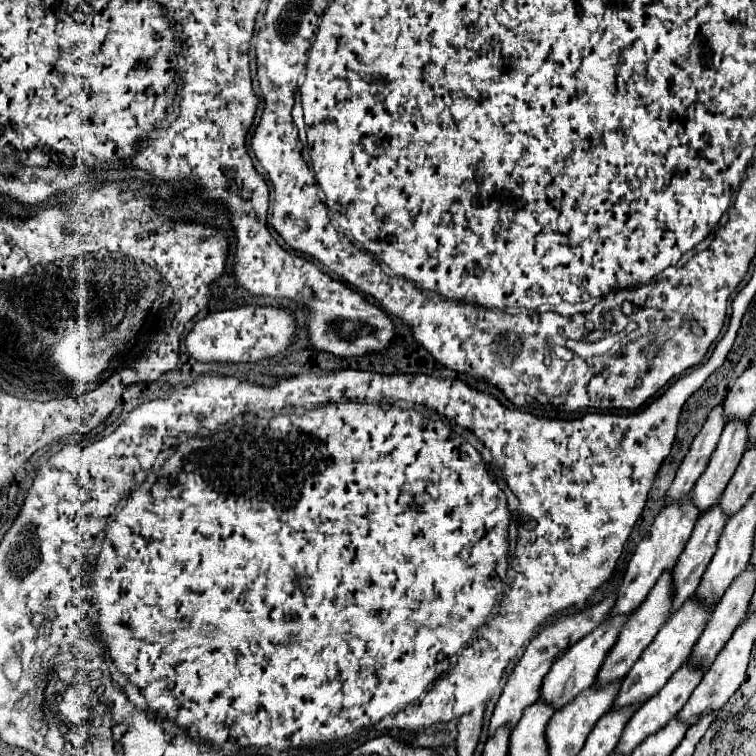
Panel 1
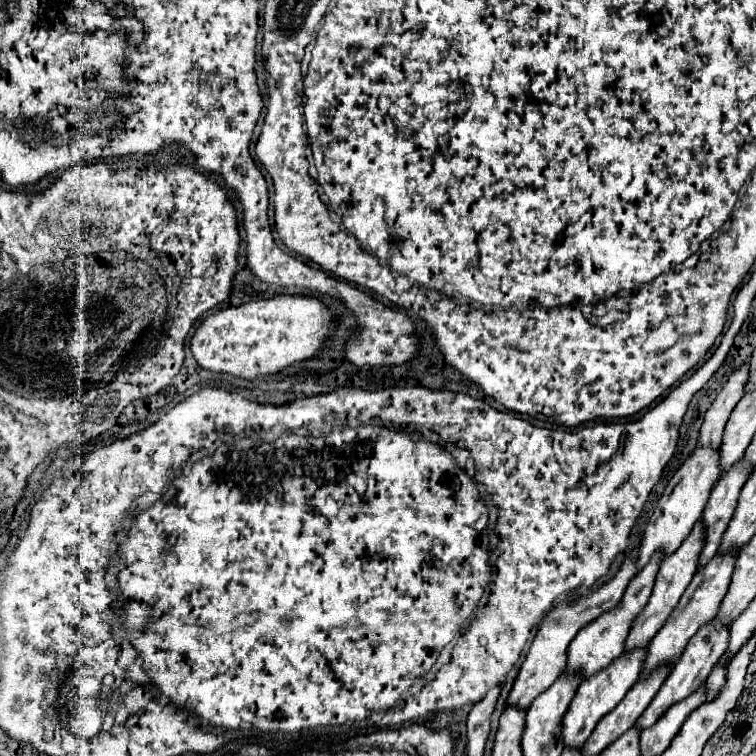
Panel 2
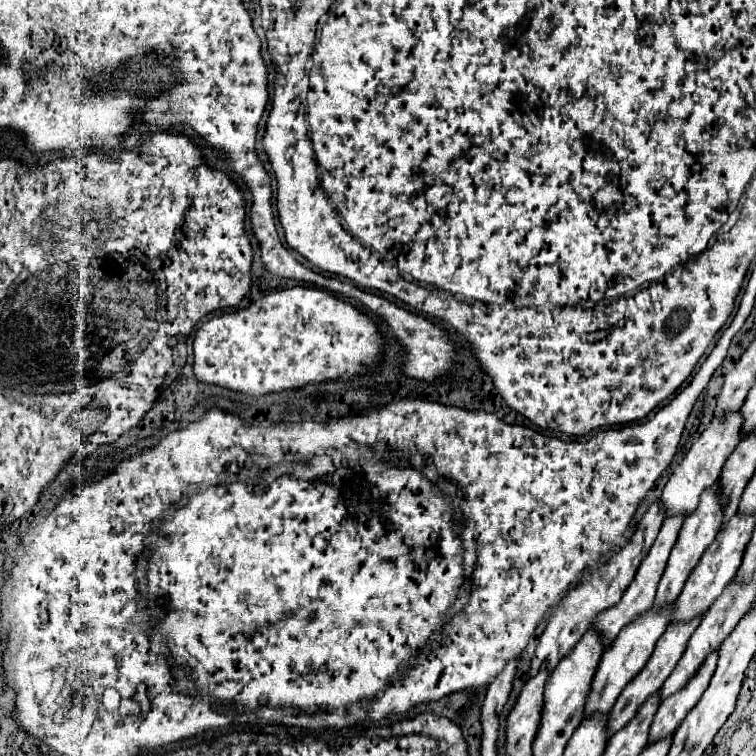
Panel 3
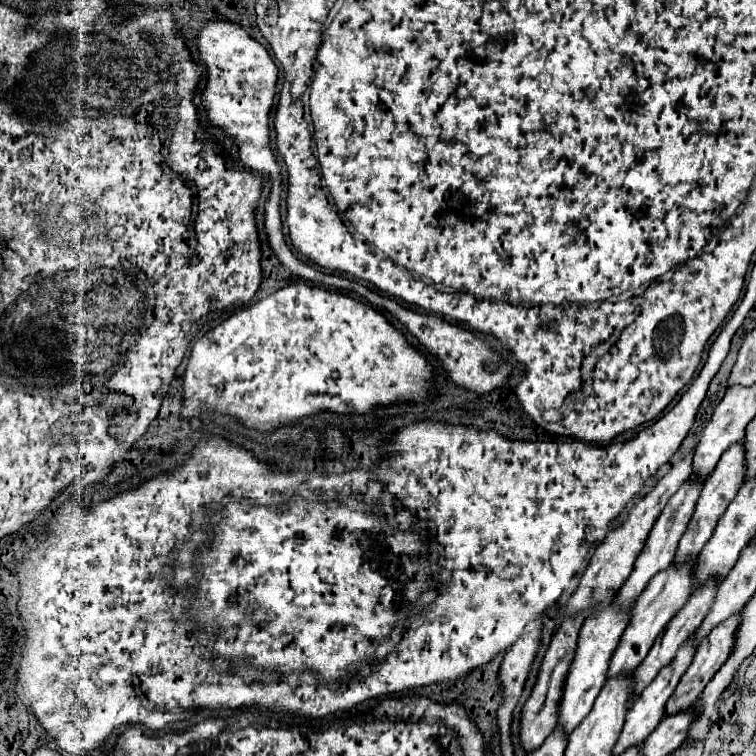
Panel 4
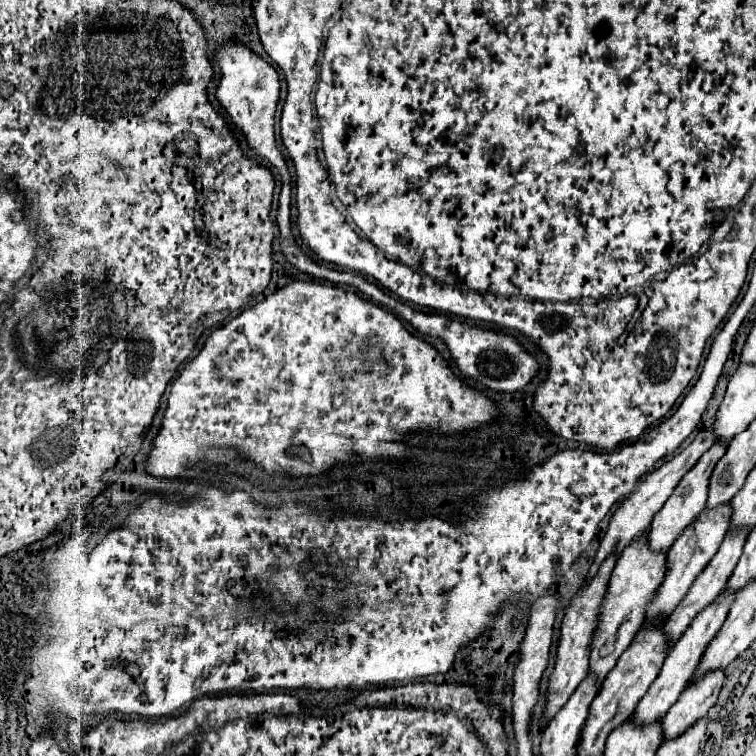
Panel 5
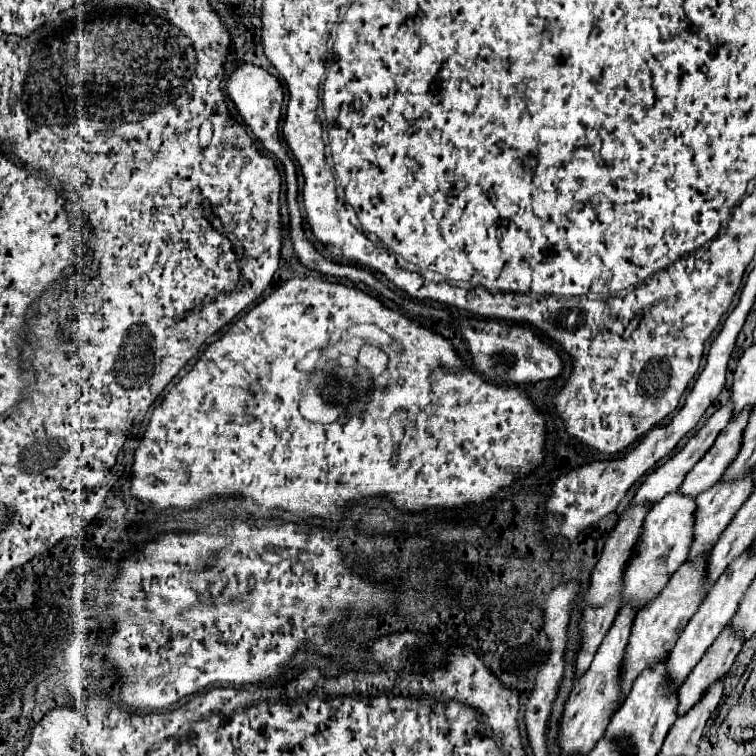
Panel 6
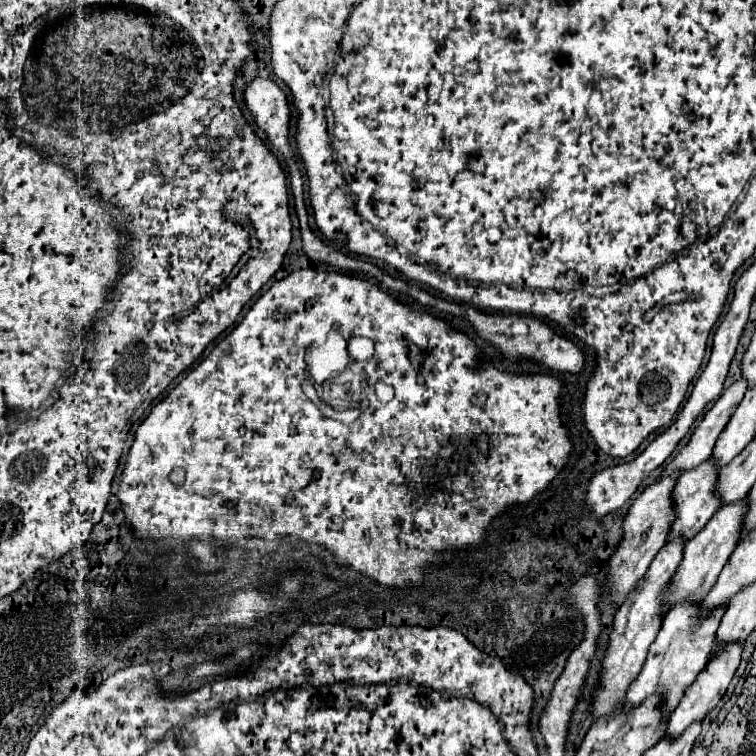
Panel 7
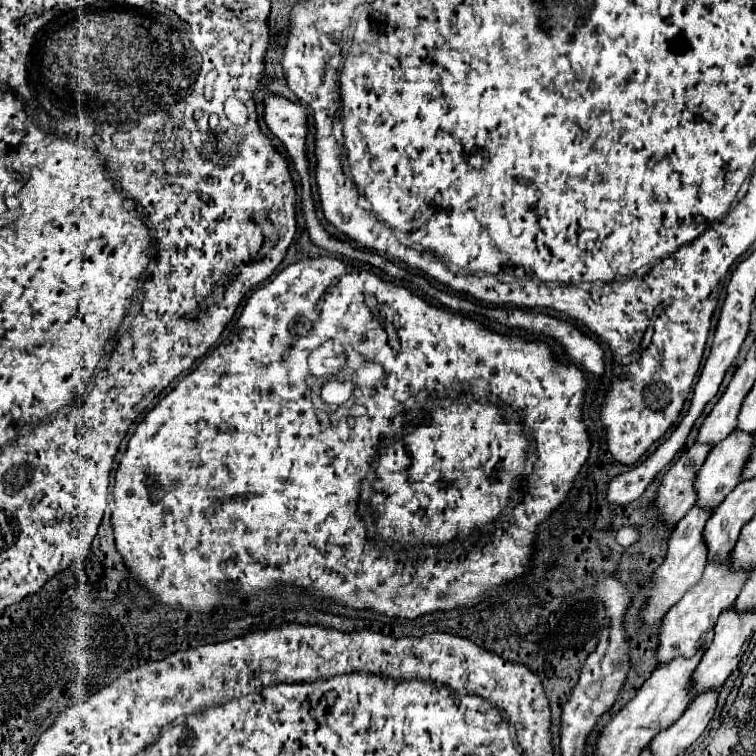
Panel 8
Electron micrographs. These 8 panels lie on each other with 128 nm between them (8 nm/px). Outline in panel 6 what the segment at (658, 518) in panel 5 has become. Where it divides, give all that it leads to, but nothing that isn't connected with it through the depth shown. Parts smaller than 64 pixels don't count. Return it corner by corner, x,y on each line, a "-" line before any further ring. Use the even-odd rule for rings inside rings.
750,410
740,412
740,416
734,416
730,424
718,434
718,440
714,442
710,452
706,452
706,456
686,474
686,480
678,488
682,496
696,498
720,480
722,472
738,454
738,448
742,444
742,432
748,424
748,414

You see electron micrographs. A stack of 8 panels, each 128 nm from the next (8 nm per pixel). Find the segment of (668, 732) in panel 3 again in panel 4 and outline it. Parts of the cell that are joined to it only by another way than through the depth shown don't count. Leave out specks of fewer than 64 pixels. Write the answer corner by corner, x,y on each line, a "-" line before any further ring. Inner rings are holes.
732,616
730,620
718,624
718,628
714,628
710,632
710,636
698,646
696,654
694,654
694,660
690,664
690,668
684,672
684,676
680,678
674,694
670,696
670,700
666,702
666,712
664,716
672,716
672,714
678,714
682,710
688,710
696,698
702,694
702,690
706,688
706,684
714,678
714,674
720,670
720,666
728,660
730,652
732,652
732,644
734,644
734,632
736,632
736,626
738,626
738,616

